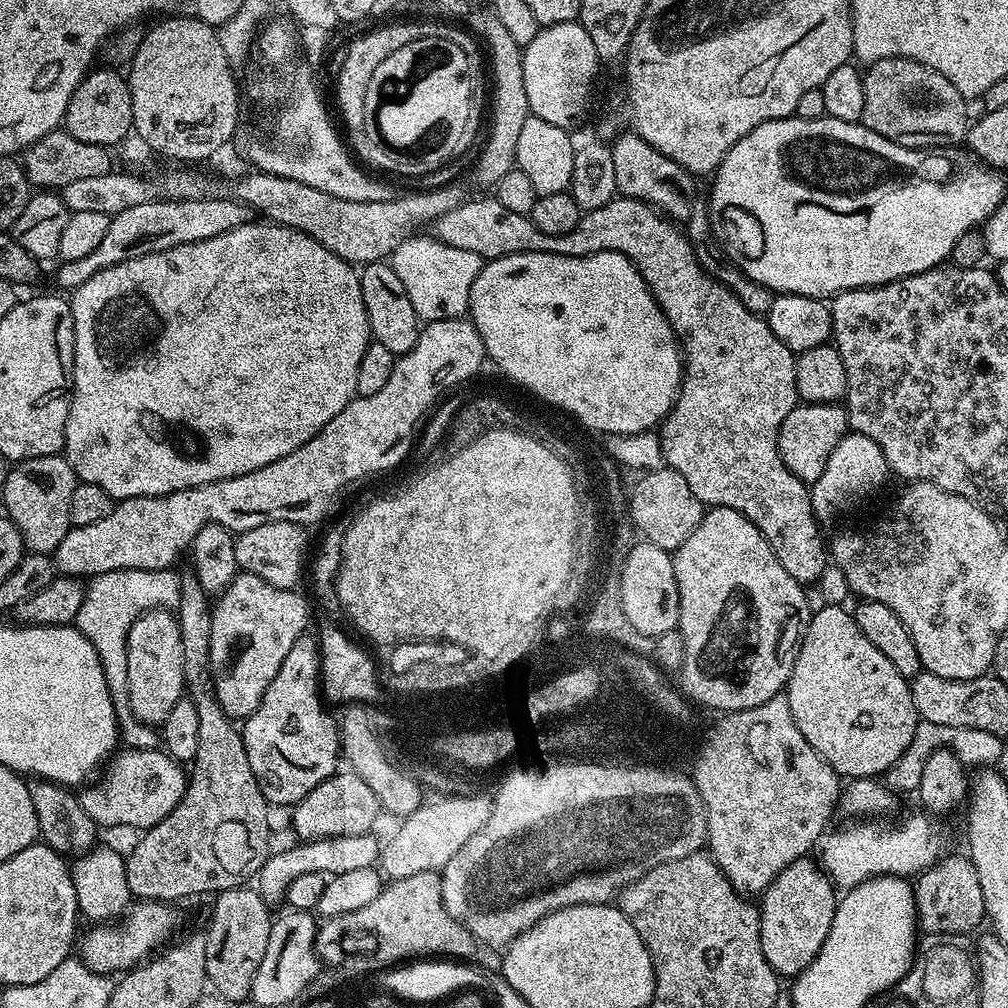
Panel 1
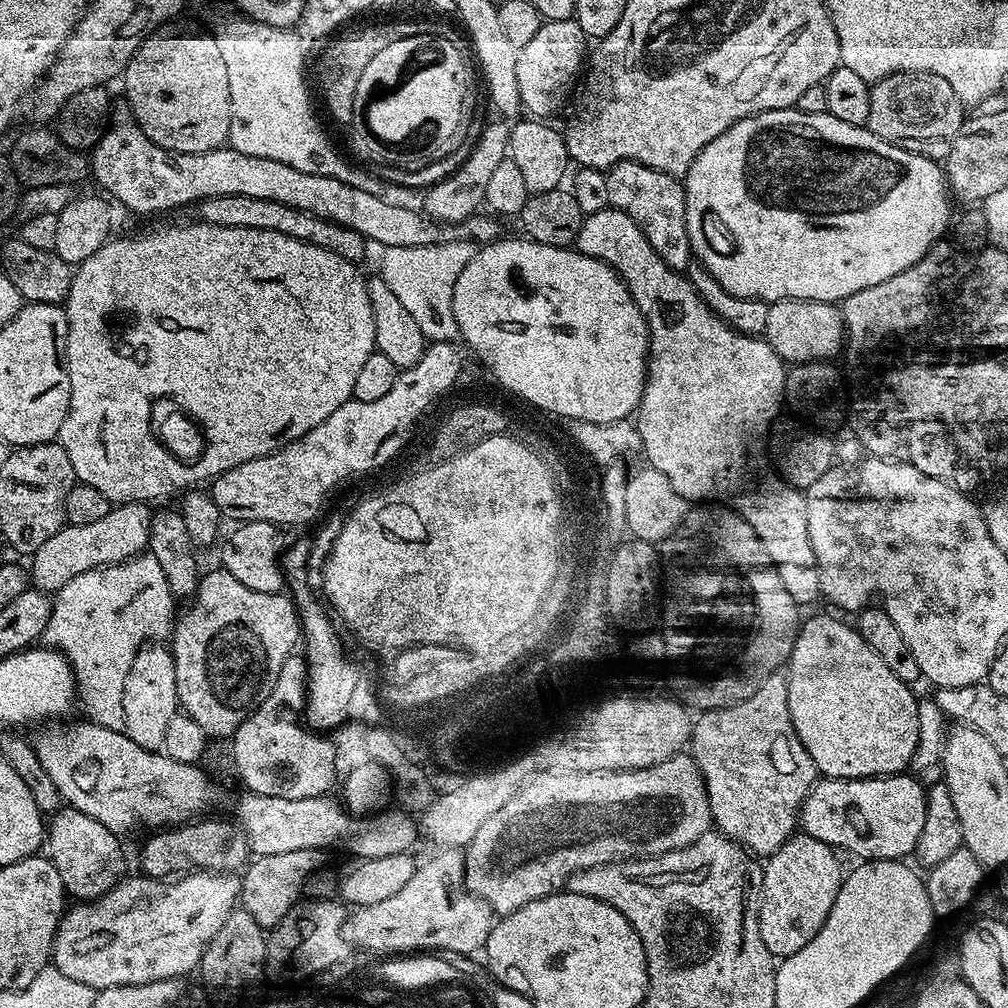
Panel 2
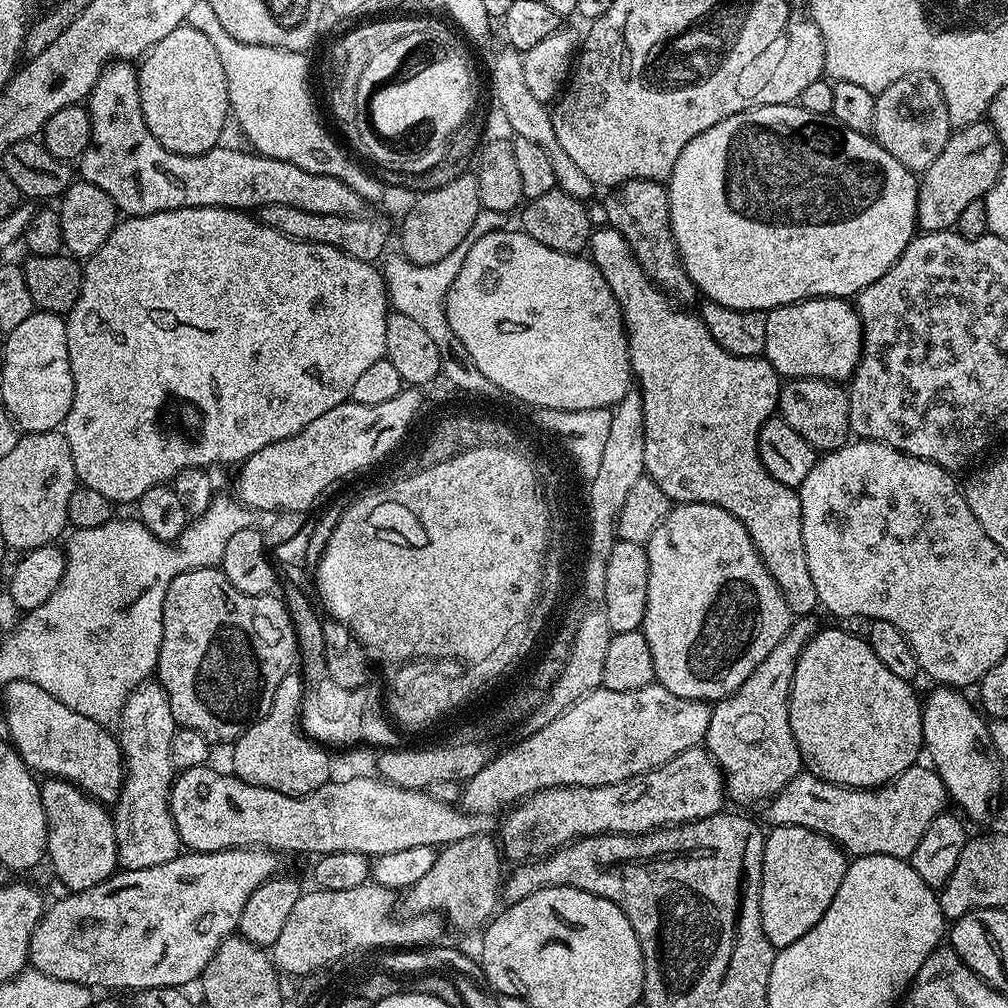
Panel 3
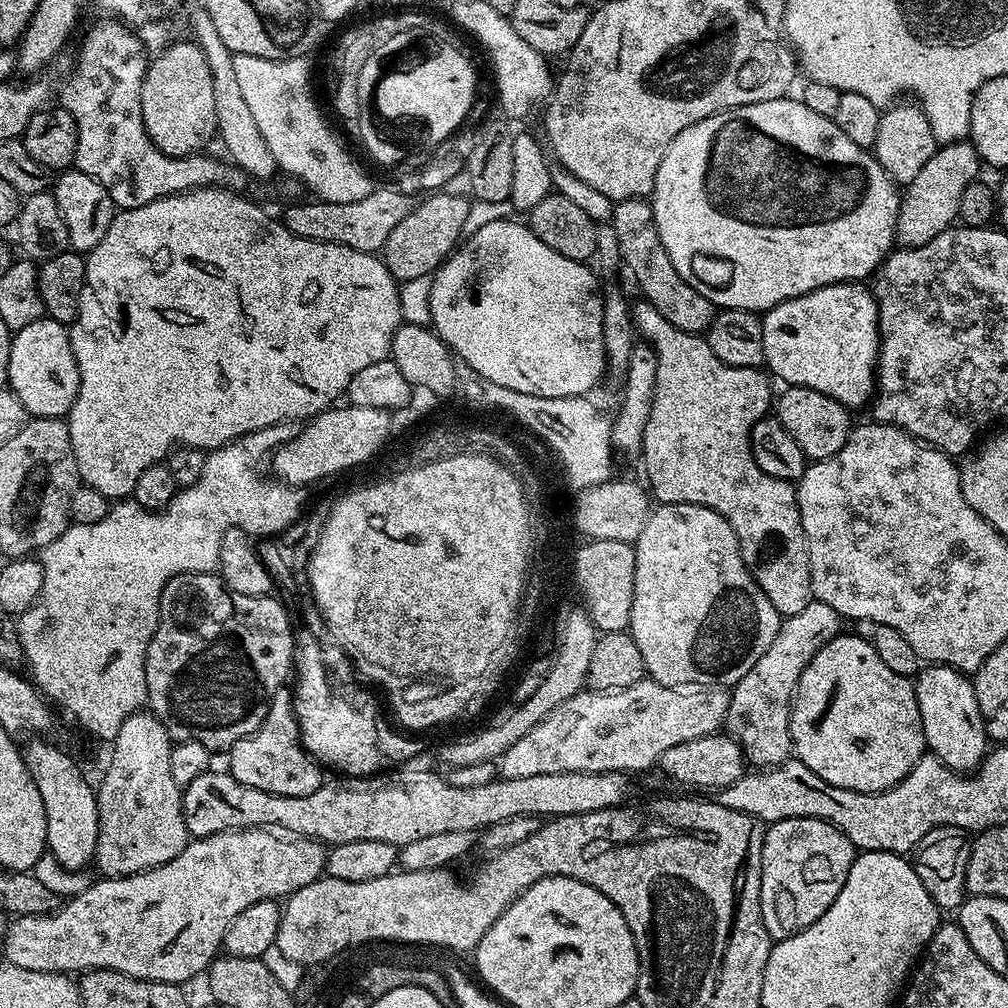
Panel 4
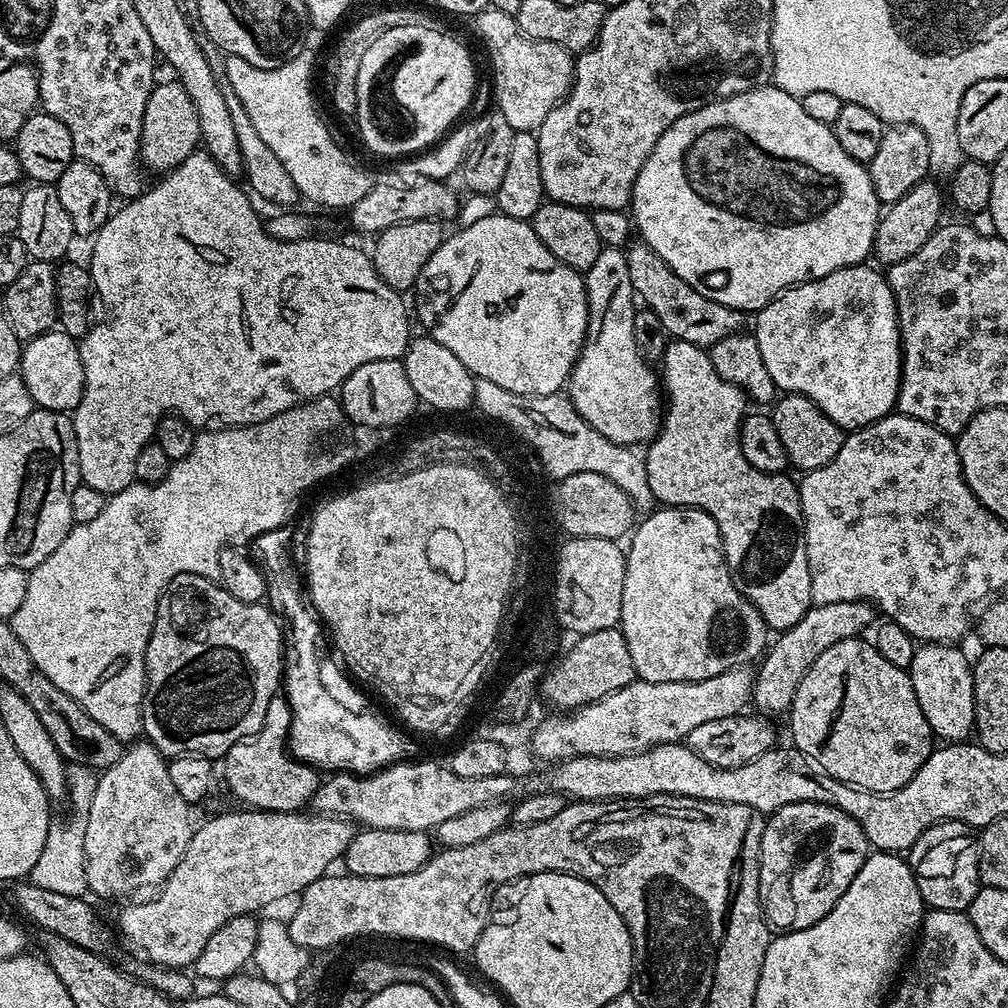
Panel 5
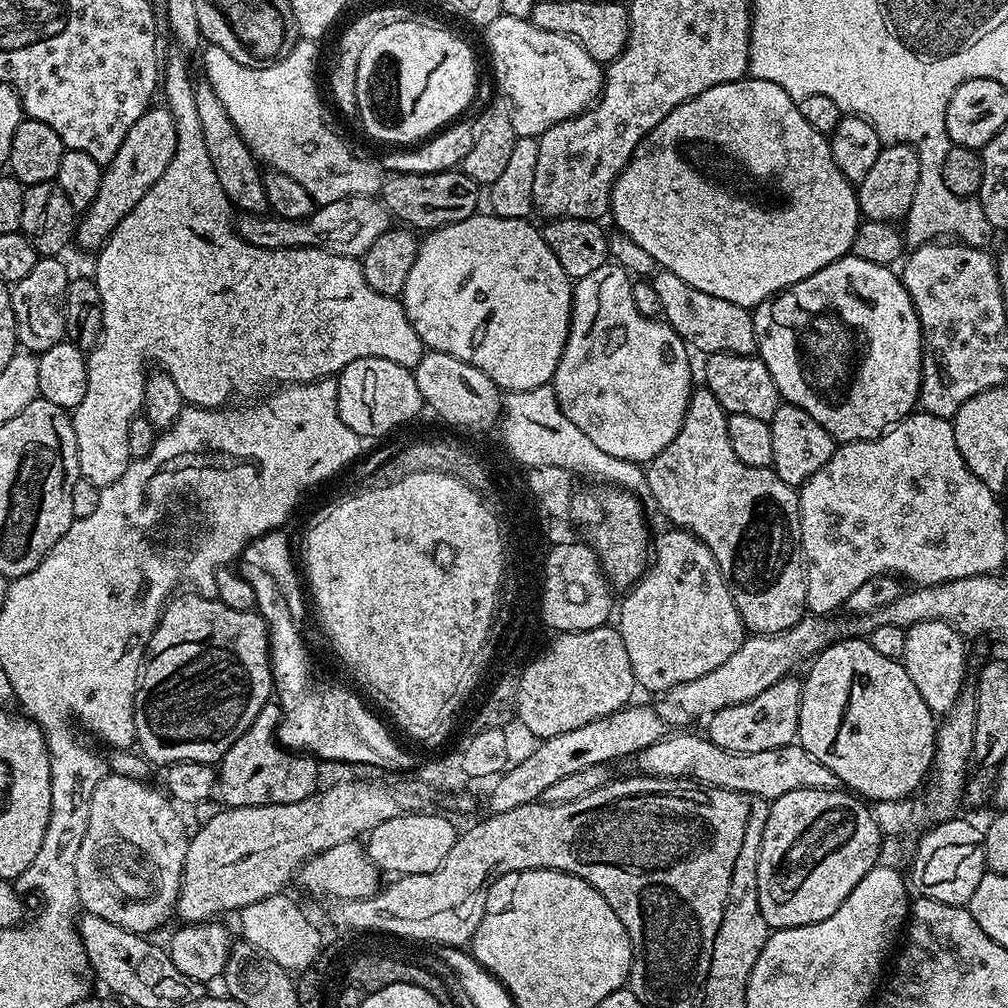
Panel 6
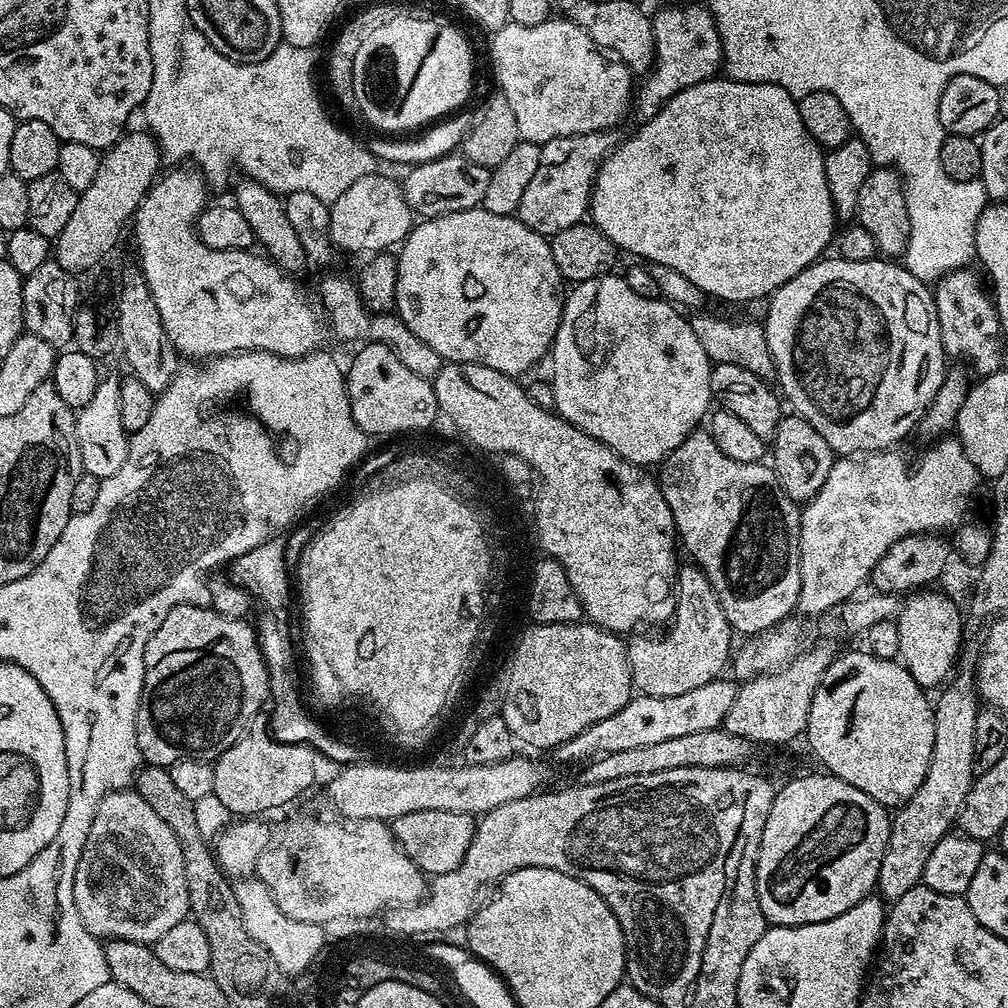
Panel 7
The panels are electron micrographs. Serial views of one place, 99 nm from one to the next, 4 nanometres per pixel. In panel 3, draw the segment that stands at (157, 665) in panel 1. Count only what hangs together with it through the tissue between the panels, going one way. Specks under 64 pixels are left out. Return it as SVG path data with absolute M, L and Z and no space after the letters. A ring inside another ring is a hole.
M155 679L139 684L122 706L118 739L124 756L124 781L111 809L116 859L121 869L146 870L146 866L162 866L162 862L181 855L180 835L168 805L174 779L170 738L174 738L177 727L174 714L170 714L170 702Z

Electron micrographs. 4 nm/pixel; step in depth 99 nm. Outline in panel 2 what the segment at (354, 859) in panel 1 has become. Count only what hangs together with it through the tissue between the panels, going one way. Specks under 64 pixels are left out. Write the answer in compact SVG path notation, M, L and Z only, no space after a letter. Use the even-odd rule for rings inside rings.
M294 850L285 854L255 857L241 877L239 901L241 909L251 914L260 928L271 930L299 903L306 880L327 864L327 853L318 850Z

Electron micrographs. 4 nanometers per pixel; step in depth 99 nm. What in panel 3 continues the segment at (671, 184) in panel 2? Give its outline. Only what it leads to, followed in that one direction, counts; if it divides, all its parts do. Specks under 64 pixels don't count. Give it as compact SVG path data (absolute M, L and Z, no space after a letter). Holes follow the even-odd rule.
M631 180L622 182L603 197L602 203L608 217L607 227L616 228L626 242L630 242L630 250L634 258L646 270L646 274L673 301L688 306L698 289L686 274L680 262L680 251L674 242L674 234L670 226L670 198L668 189L659 180Z

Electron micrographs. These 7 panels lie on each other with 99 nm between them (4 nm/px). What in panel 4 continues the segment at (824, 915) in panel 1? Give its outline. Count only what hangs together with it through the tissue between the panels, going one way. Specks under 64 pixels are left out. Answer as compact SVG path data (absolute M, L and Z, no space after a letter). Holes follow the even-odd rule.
M786 818L764 829L760 909L762 922L773 941L785 940L808 928L838 898L846 874L858 855L857 848L830 822L818 818Z

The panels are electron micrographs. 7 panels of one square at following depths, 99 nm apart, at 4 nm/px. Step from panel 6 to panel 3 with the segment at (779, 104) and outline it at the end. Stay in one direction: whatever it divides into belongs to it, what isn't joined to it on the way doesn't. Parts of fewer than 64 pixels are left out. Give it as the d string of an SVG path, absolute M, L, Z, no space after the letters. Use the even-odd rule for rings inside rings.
M796 102L767 104L722 118L718 126L710 126L710 130L698 134L698 138L686 142L686 150L678 154L678 162L674 162L674 170L668 175L666 187L670 198L670 226L686 274L707 299L734 310L767 313L771 309L817 296L855 297L856 293L870 286L870 282L878 282L878 278L882 278L882 274L898 262L918 232L916 211L920 186L917 173L902 166L894 154L886 154L886 150L882 150L880 143L871 135L850 130L832 116L810 114L810 110L802 110Z

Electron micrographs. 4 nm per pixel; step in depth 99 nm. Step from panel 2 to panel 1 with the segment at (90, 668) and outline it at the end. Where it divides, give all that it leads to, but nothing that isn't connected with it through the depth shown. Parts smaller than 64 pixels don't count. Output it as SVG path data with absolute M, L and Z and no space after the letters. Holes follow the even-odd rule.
M114 570L91 577L84 589L84 601L76 615L74 626L98 650L102 670L106 674L106 686L116 684L116 692L128 692L122 688L126 678L126 654L130 626L143 612L154 608L175 610L180 601L180 576L172 570Z

